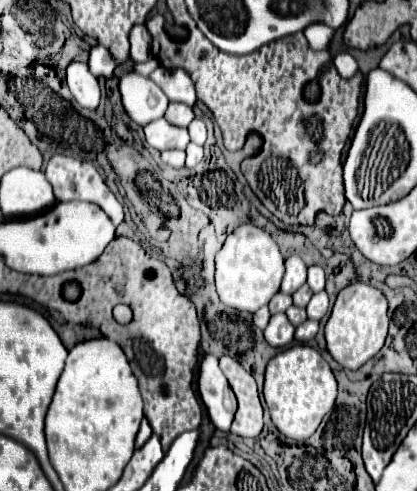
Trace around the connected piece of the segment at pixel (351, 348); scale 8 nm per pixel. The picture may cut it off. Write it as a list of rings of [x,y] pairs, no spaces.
[[[366,283],[346,285],[332,307],[332,313],[326,323],[326,343],[328,353],[344,369],[360,369],[368,359],[372,359],[384,345],[388,333],[388,301],[380,289]]]

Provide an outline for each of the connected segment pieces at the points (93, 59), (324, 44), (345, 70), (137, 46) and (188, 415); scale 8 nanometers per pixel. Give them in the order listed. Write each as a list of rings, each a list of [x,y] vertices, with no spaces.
[[[96,45],[92,51],[90,51],[90,59],[88,59],[88,67],[90,67],[90,73],[94,77],[104,77],[104,79],[110,79],[114,77],[114,69],[116,69],[116,61],[112,59],[110,51],[102,45]]]
[[[310,23],[304,29],[304,35],[310,43],[310,49],[314,51],[326,51],[330,47],[330,41],[334,37],[334,29],[328,27],[326,23]]]
[[[347,49],[338,53],[333,62],[340,76],[344,79],[349,79],[359,70],[357,61]]]
[[[145,24],[136,25],[130,31],[130,59],[134,63],[144,63],[150,59],[152,37]]]
[[[150,275],[142,279],[142,291],[138,291],[130,303],[134,303],[134,307],[130,307],[134,313],[132,321],[128,325],[110,321],[110,325],[104,325],[102,333],[114,339],[126,353],[144,397],[144,415],[166,451],[176,435],[198,429],[202,419],[202,407],[192,389],[194,365],[198,361],[200,323],[194,305],[186,297],[178,291],[162,291],[162,279],[150,283]]]

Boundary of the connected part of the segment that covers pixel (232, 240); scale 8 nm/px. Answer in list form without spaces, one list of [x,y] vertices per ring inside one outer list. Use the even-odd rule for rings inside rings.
[[[246,223],[238,225],[224,241],[216,255],[216,291],[220,301],[238,311],[256,313],[280,289],[284,275],[284,259],[276,241],[264,229]]]

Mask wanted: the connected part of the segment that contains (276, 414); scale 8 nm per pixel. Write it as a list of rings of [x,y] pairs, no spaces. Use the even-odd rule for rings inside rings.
[[[292,345],[284,351],[280,351],[278,355],[274,355],[266,367],[266,381],[264,381],[264,399],[266,405],[270,409],[270,417],[274,421],[274,425],[278,427],[278,431],[290,439],[296,441],[304,441],[310,435],[314,435],[314,431],[318,429],[318,425],[322,423],[324,415],[328,411],[332,411],[334,401],[336,401],[336,379],[334,373],[330,369],[330,365],[324,361],[324,357],[310,345]]]

